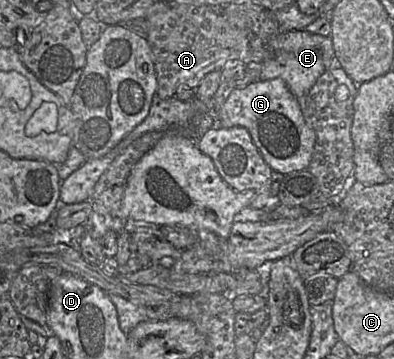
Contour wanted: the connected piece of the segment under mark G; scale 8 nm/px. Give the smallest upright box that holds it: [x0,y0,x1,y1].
[219,78,315,174]

